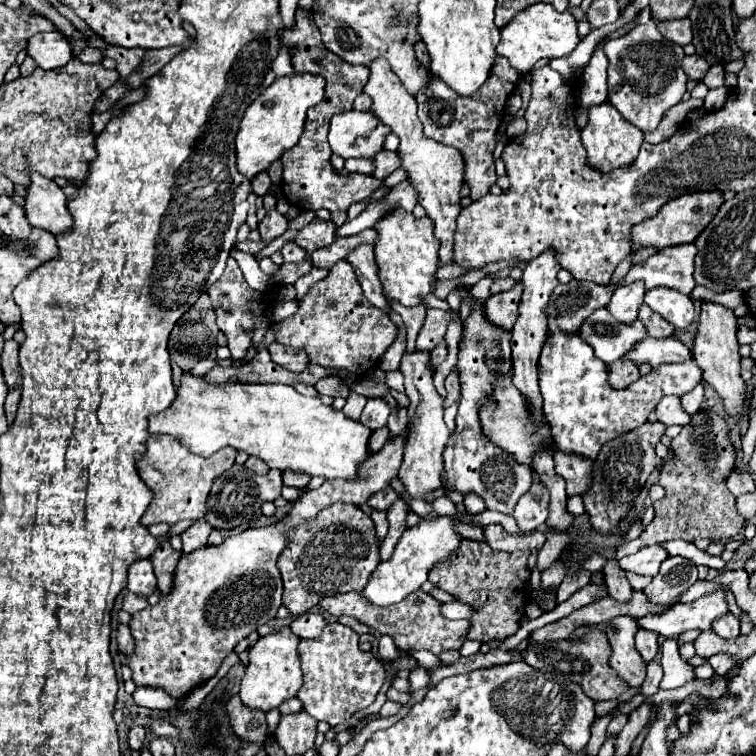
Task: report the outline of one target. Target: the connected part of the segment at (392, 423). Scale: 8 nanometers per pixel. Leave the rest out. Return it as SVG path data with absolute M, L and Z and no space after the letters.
M395 407L389 415L389 423L387 423L387 429L389 429L389 441L403 435L403 429L407 429L407 409L405 407Z

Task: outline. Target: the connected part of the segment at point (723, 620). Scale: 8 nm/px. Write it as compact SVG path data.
M725 613L713 621L711 629L723 639L735 639L739 635L739 619L731 613Z

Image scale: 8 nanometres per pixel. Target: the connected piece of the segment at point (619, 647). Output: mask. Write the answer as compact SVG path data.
M627 615L615 617L605 629L611 647L609 663L617 677L631 687L641 687L645 681L645 661L639 657L639 651L633 643L637 629L637 621Z

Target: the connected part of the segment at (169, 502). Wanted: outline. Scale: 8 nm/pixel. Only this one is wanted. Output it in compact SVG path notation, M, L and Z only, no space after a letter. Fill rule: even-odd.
M151 437L147 441L145 455L137 457L137 473L145 481L145 485L151 489L153 499L141 517L141 523L145 527L153 523L167 523L175 525L183 519L201 519L207 513L207 497L213 485L213 479L231 469L235 463L235 449L221 449L209 459L193 455L187 447L179 445L173 437Z

